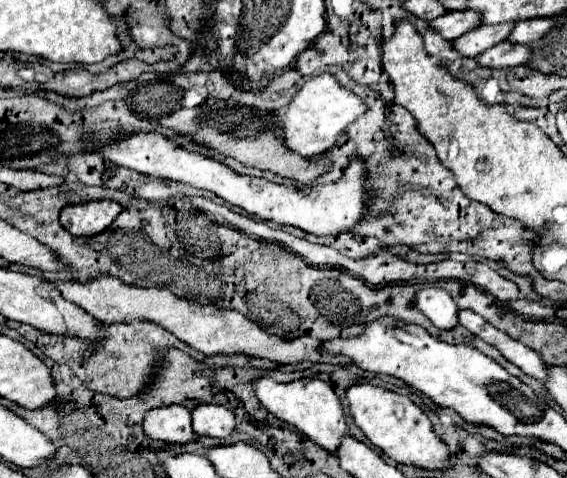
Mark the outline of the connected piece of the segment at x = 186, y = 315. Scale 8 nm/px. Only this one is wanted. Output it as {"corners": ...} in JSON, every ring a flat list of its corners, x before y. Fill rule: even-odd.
{"corners":[[100,275,88,283,68,281,68,283,52,283,60,289,60,293,80,305,84,311,92,313,100,321,108,323,132,323,132,321,150,321,162,325,166,331,174,333,180,341,188,343,190,347,198,349,204,355,248,355,248,357,262,357,274,361,278,365,294,365,300,361,310,363,350,363,346,357,330,355,322,351,322,341,314,343,314,339,292,339,286,341,276,335,268,335,256,323,246,319,238,311,226,311,216,305,200,305,196,301,180,299,166,287,134,287,124,285,120,279,110,275]]}

